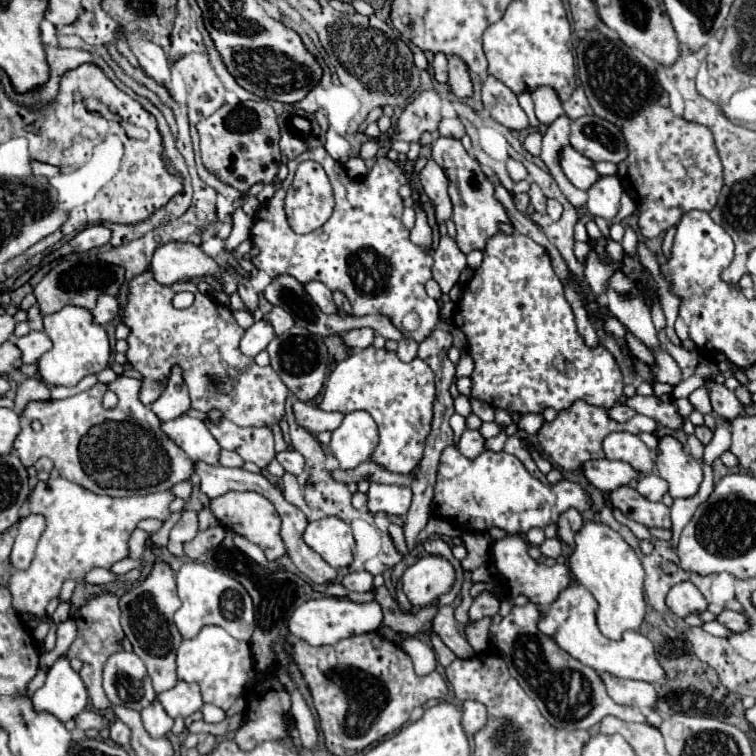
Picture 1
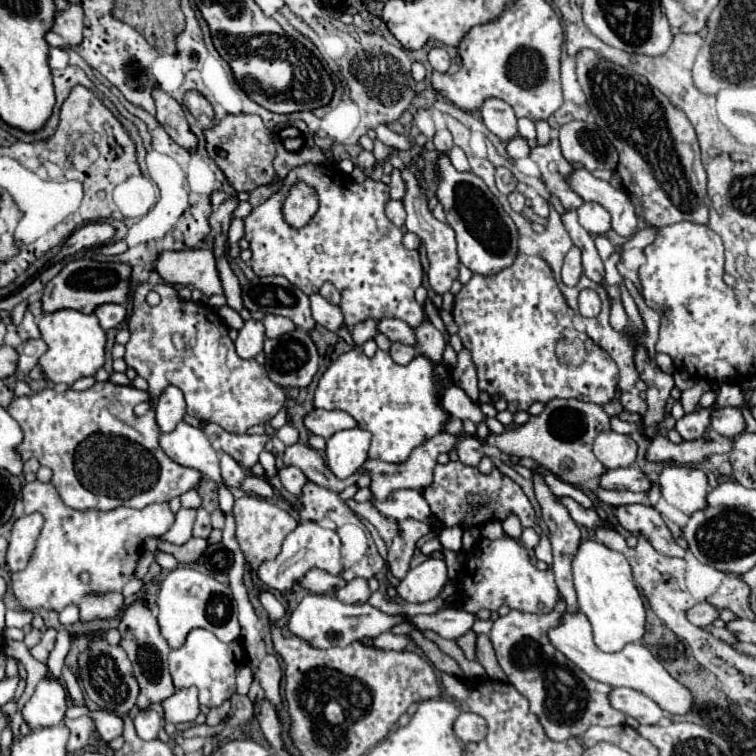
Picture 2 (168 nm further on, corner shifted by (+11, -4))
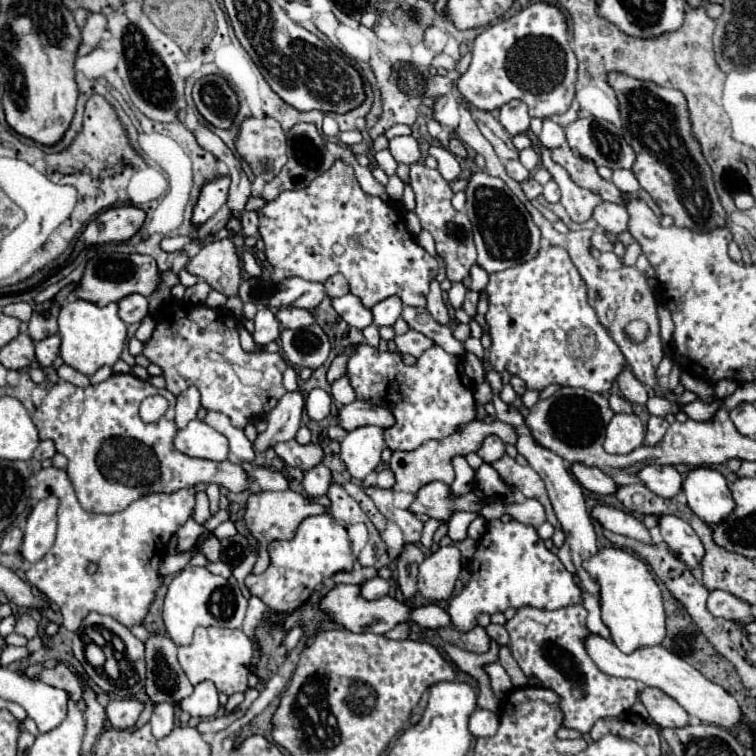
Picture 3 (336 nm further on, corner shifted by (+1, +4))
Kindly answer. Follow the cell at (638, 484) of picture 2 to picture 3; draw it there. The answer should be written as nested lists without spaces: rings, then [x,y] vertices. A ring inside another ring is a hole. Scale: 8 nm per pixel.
[[[644,466],[638,478],[662,498],[674,498],[682,492],[684,476],[674,466]]]

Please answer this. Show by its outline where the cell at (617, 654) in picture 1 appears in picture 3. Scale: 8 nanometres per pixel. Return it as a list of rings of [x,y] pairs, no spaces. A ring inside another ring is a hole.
[[[588,634],[586,638],[586,650],[592,656],[592,660],[598,664],[598,668],[610,676],[618,678],[632,678],[640,680],[646,686],[658,688],[666,692],[670,698],[674,698],[690,716],[696,716],[700,722],[722,726],[722,728],[734,728],[744,720],[744,714],[732,694],[728,694],[720,684],[708,680],[702,676],[694,666],[666,650],[664,646],[652,646],[652,648],[640,648],[632,654],[624,654],[616,648],[614,642],[604,640],[596,634]]]

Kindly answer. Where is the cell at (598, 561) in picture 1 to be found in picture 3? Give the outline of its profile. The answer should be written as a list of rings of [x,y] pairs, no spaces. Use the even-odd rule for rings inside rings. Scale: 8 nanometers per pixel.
[[[602,548],[596,556],[584,562],[584,568],[600,584],[602,620],[612,632],[612,642],[624,654],[632,654],[642,646],[662,644],[662,640],[666,638],[666,614],[662,606],[662,592],[648,566],[638,556],[622,548]]]

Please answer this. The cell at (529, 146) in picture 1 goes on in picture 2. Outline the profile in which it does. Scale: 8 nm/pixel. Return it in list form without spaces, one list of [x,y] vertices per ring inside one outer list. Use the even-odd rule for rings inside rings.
[[[516,136],[516,138],[512,138],[512,140],[508,142],[506,150],[508,150],[510,158],[518,160],[518,158],[526,158],[526,156],[528,156],[528,152],[530,152],[530,146],[528,146],[528,142],[526,142],[524,138]]]

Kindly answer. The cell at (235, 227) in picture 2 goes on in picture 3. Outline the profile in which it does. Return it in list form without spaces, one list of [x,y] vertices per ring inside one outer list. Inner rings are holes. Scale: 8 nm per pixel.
[[[242,212],[242,230],[246,236],[256,236],[258,234],[258,214],[256,212]]]

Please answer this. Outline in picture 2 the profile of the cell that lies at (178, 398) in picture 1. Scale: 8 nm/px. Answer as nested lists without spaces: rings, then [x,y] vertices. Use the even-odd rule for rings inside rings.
[[[166,386],[166,390],[156,400],[156,424],[160,432],[172,432],[174,426],[186,414],[186,402],[176,386]]]

